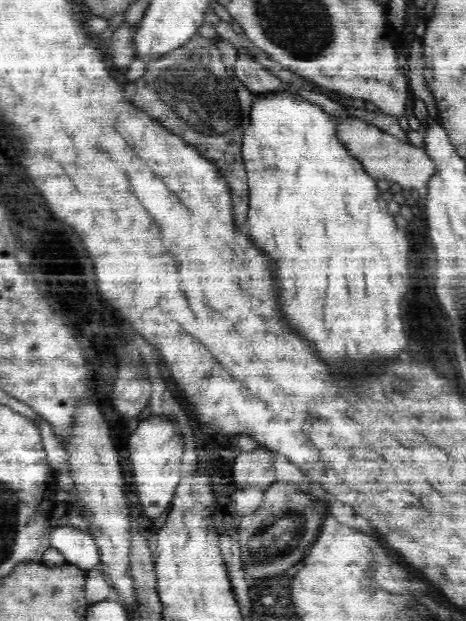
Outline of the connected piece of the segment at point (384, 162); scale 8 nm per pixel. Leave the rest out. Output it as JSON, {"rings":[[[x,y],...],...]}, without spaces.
{"rings":[[[354,116],[346,119],[332,117],[336,119],[336,133],[338,133],[340,141],[346,145],[348,151],[362,163],[366,172],[375,180],[396,182],[411,190],[426,187],[430,178],[435,174],[434,161],[424,149],[418,148],[410,142],[399,140],[376,125]]]}

